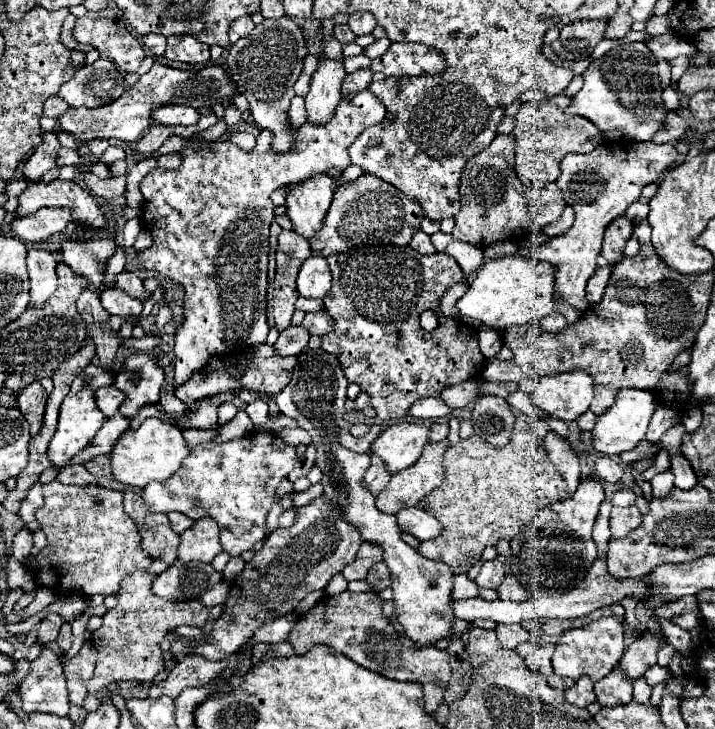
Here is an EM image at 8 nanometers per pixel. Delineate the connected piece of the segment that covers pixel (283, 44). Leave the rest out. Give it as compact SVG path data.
M266 18L248 36L240 38L228 48L224 66L238 86L238 92L246 96L254 122L260 128L270 128L274 132L272 148L276 152L286 152L292 148L294 136L292 128L288 126L286 112L294 96L292 86L302 72L306 54L308 50L302 30L290 18Z

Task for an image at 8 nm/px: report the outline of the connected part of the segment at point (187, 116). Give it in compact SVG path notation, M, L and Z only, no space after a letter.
M162 106L162 110L154 110L154 120L158 124L196 124L200 118L200 114L194 108L186 108L186 106Z

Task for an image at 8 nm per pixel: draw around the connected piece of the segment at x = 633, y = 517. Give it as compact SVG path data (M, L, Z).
M613 506L610 512L610 530L614 538L624 538L630 530L640 526L642 514L636 506Z

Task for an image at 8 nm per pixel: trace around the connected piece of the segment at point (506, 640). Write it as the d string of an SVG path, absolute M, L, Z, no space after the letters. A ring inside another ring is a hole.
M500 624L496 628L496 634L502 648L516 648L520 642L528 638L528 630L520 624Z

